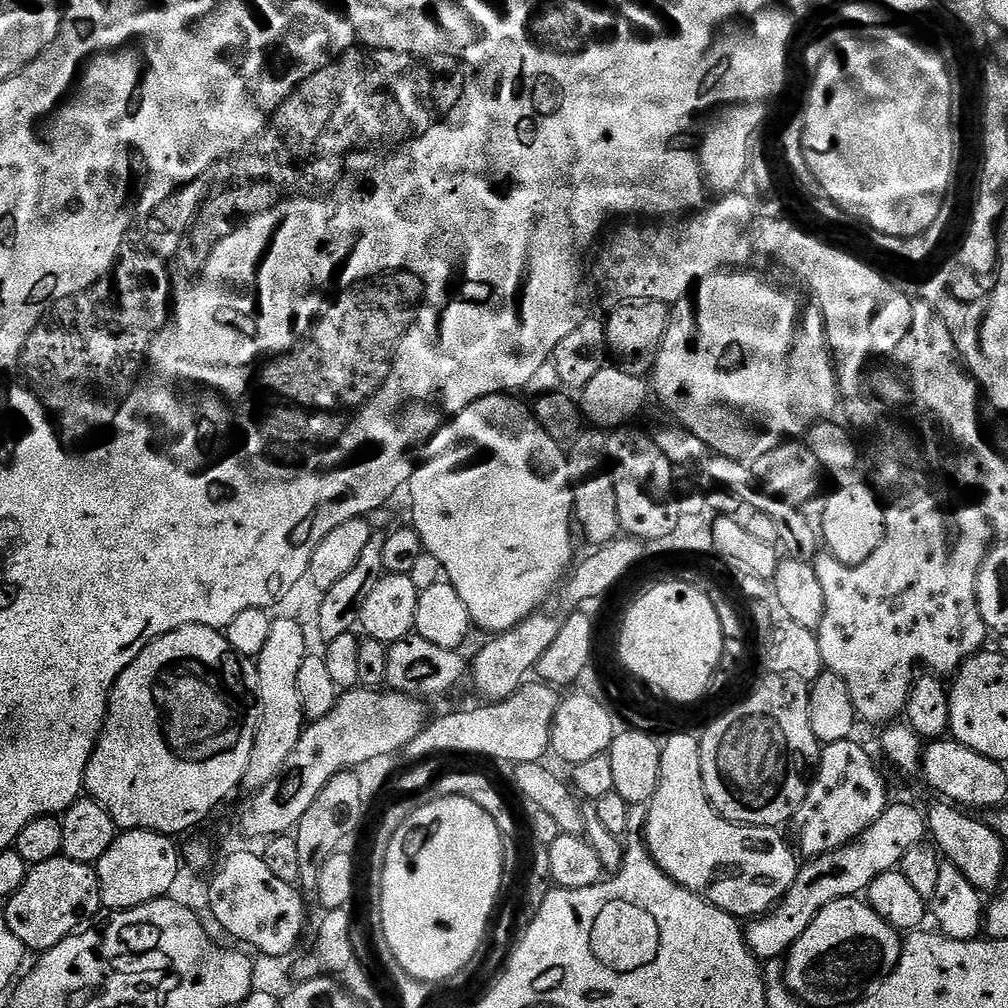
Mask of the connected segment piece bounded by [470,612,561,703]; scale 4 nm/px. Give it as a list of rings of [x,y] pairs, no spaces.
[[[539,612],[522,621],[518,626],[508,632],[495,635],[486,643],[471,661],[470,680],[472,678],[475,688],[491,703],[505,700],[521,687],[529,674],[550,648],[560,633],[561,621],[546,612]]]

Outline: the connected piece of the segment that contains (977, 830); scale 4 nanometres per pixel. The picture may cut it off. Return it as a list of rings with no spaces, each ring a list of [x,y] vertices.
[[[936,802],[940,804],[932,804],[926,808],[926,828],[930,833],[930,840],[938,849],[941,857],[947,863],[953,864],[958,870],[962,870],[962,874],[966,874],[966,878],[973,886],[982,894],[992,894],[1001,887],[1000,879],[1004,876],[1004,844],[1005,841],[999,836],[995,830],[989,828],[983,819],[975,820],[975,815],[969,814],[967,811],[961,810],[957,805],[951,802]]]

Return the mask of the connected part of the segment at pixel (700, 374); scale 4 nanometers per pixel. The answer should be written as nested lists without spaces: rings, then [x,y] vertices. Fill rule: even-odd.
[[[721,270],[718,272],[713,272],[712,275],[708,276],[705,280],[701,280],[698,287],[695,289],[694,297],[696,296],[696,301],[691,304],[691,299],[685,298],[680,300],[676,305],[671,309],[669,318],[668,318],[668,329],[664,335],[664,341],[660,347],[660,353],[658,354],[658,362],[656,363],[655,368],[652,369],[650,373],[650,384],[654,389],[654,396],[661,400],[666,407],[672,411],[671,419],[675,423],[679,424],[681,428],[690,430],[690,434],[694,434],[698,439],[704,443],[705,449],[711,450],[715,455],[725,456],[726,458],[734,458],[735,460],[743,460],[745,462],[751,462],[762,458],[762,454],[770,454],[770,450],[774,450],[778,447],[779,444],[791,441],[793,438],[800,438],[807,433],[807,430],[810,426],[814,426],[818,423],[819,420],[827,420],[833,415],[832,411],[837,411],[838,405],[841,403],[840,399],[840,383],[836,380],[836,366],[832,359],[832,350],[828,347],[828,335],[824,329],[824,318],[820,314],[819,308],[815,306],[809,306],[805,310],[802,305],[800,305],[800,300],[796,296],[791,296],[788,292],[783,292],[780,288],[775,288],[768,280],[763,280],[760,276],[755,276],[754,273],[748,272],[752,270]]]

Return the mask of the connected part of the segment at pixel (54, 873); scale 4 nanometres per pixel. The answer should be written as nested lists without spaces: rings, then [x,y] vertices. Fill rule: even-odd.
[[[61,854],[55,856],[50,862],[42,862],[35,865],[29,871],[26,882],[18,891],[10,897],[7,897],[6,907],[3,909],[6,914],[6,922],[10,930],[24,943],[25,949],[36,951],[36,954],[43,954],[58,946],[66,937],[73,935],[85,927],[87,920],[95,918],[99,912],[102,912],[100,903],[100,883],[96,877],[96,869],[93,865],[83,864],[69,860],[67,856]]]

